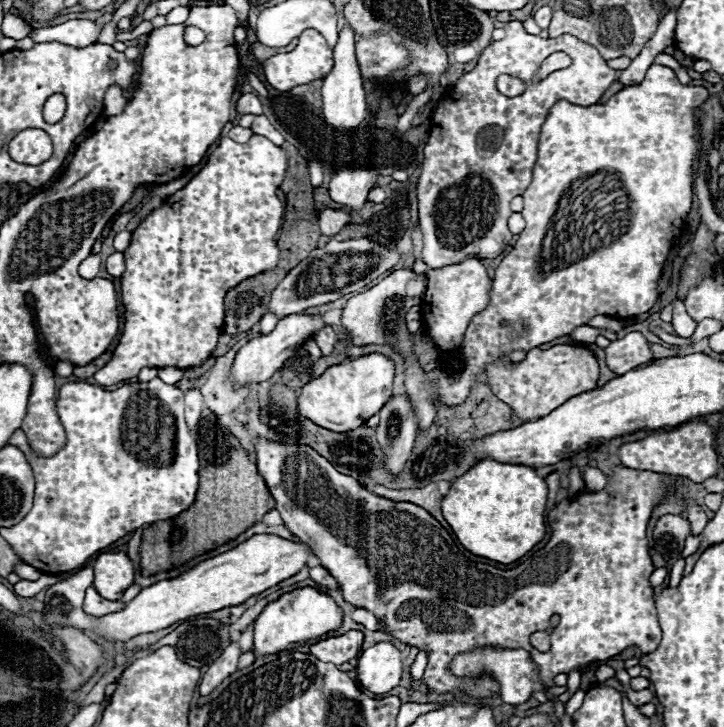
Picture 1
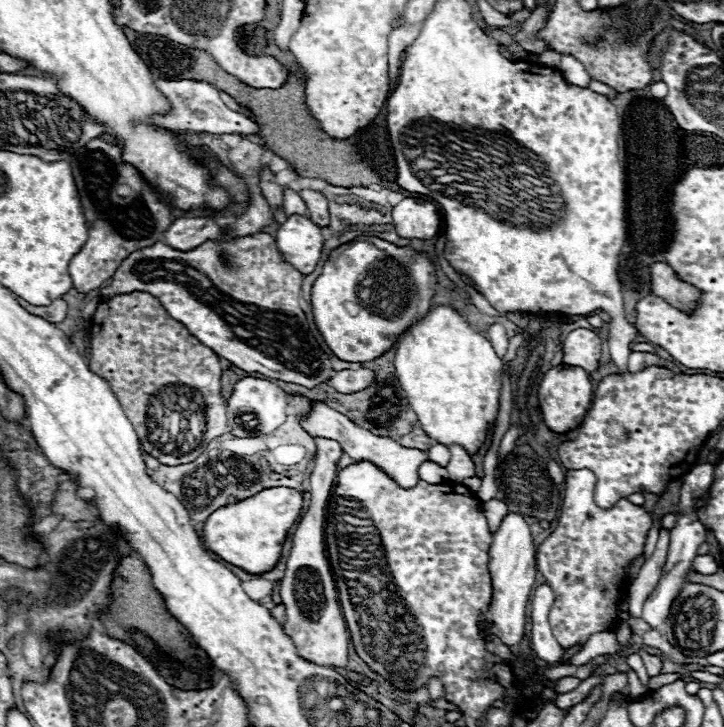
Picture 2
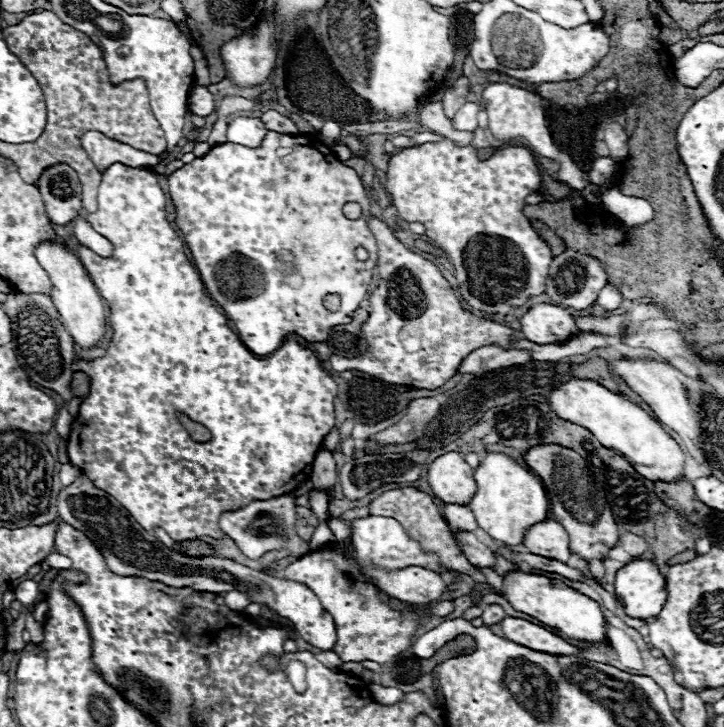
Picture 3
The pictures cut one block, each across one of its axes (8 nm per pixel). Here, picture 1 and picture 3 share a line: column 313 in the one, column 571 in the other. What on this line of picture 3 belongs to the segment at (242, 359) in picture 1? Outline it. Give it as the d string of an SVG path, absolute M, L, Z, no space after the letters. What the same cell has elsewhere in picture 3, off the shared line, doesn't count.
M538 304L530 308L520 324L524 338L536 344L564 344L578 332L574 316L556 304Z

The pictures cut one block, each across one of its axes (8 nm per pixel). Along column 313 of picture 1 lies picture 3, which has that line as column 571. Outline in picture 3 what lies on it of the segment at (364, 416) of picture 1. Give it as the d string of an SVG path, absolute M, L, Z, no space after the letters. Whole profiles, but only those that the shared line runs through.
M572 378L558 390L552 390L548 402L560 418L588 428L602 446L616 450L650 482L676 482L684 478L684 452L680 446L662 430L660 422L650 418L640 406L632 404L624 396L610 392L594 380Z

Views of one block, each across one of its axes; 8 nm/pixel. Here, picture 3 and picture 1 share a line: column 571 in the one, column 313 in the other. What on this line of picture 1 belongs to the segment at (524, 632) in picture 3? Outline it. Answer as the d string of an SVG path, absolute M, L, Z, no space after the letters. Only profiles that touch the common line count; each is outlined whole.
M350 630L342 636L326 638L322 642L316 642L310 646L310 654L316 656L322 662L332 662L332 664L344 664L352 658L358 656L362 648L364 634L358 630Z

